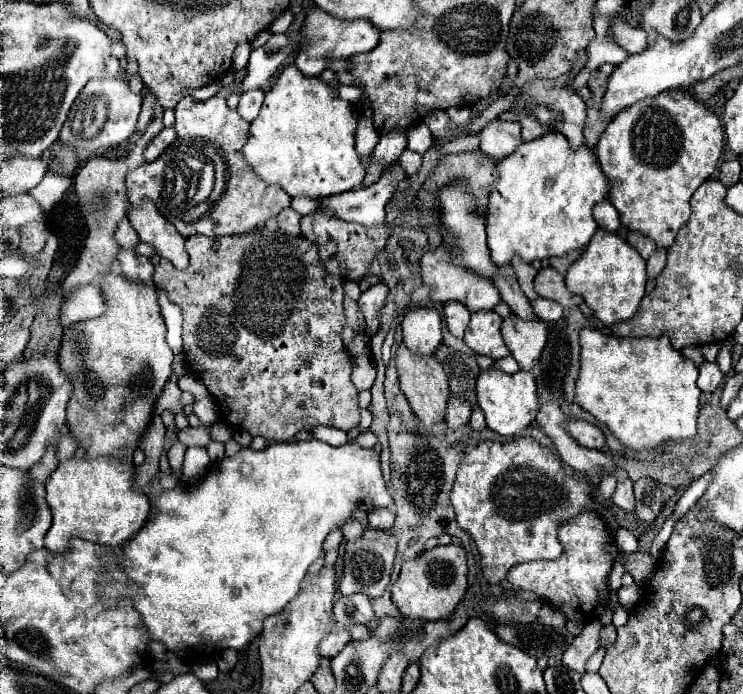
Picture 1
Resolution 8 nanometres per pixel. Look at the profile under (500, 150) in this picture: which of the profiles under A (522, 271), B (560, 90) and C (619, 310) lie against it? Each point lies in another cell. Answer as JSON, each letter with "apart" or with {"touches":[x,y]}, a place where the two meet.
{"A":"apart","B":{"touches":[520,131]},"C":"apart"}

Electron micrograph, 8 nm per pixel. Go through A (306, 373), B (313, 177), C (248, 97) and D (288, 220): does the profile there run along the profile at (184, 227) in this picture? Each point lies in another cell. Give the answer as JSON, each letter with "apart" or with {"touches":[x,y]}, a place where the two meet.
{"A":{"touches":[224,235]},"B":{"touches":[255,171]},"C":{"touches":[242,117]},"D":{"touches":[281,211]}}

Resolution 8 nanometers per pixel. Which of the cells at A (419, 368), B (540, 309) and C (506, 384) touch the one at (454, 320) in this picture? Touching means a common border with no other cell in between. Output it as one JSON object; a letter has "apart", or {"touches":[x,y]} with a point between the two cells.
{"A":"apart","B":"apart","C":"apart"}

